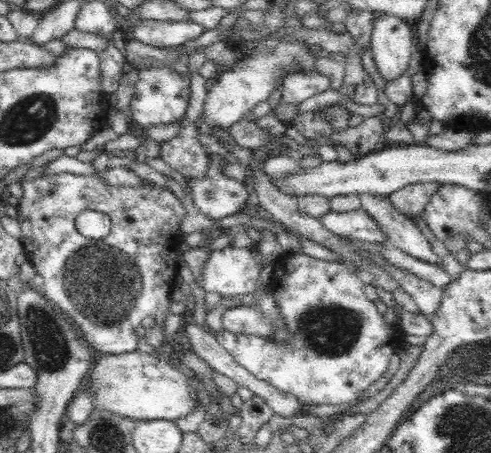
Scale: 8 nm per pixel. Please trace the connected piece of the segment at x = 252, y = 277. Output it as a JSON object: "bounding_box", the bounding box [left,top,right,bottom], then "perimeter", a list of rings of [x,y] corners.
{"bounding_box":[195,247,264,297],"perimeter":[[[247,247],[210,250],[200,281],[195,282],[205,293],[218,292],[222,297],[248,294],[264,264],[260,253],[253,254]]]}

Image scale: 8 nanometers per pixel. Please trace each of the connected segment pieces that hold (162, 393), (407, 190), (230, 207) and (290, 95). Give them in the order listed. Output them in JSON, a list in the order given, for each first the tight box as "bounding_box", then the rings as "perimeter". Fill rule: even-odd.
[{"bounding_box":[88,352,199,421],"perimeter":[[[128,352],[120,355],[97,355],[95,364],[91,370],[90,381],[92,384],[88,390],[95,390],[97,398],[92,404],[92,410],[104,409],[112,411],[120,416],[129,416],[137,421],[141,420],[176,420],[182,416],[188,416],[195,410],[199,409],[198,396],[195,396],[195,386],[193,379],[182,374],[176,366],[165,362],[165,360],[146,352]]]},{"bounding_box":[386,182,440,214],"perimeter":[[[426,182],[422,184],[408,184],[404,188],[399,188],[386,196],[391,205],[402,214],[420,214],[423,208],[428,204],[428,199],[436,192],[440,186],[437,182]]]},{"bounding_box":[186,155,248,218],"perimeter":[[[208,155],[203,175],[186,177],[190,198],[210,218],[224,218],[240,212],[248,198],[245,182],[237,181],[224,173],[225,161],[228,162],[222,155]]]},{"bounding_box":[280,72,330,107],"perimeter":[[[308,72],[308,74],[290,74],[282,84],[280,105],[298,107],[303,101],[328,89],[330,79],[324,74]]]}]

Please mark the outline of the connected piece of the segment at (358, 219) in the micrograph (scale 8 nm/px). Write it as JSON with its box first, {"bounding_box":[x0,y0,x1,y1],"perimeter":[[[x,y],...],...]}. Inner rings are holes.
{"bounding_box":[317,208,386,242],"perimeter":[[[363,208],[348,212],[330,211],[317,218],[330,232],[368,242],[386,242],[375,221]]]}

